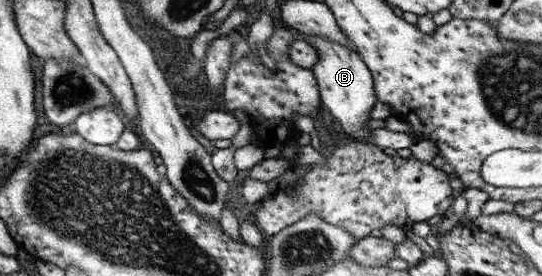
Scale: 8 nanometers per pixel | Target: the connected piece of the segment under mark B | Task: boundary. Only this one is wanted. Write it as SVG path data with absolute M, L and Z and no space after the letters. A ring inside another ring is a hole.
M306 33L298 37L313 46L317 52L316 62L309 69L314 75L322 106L339 122L349 136L348 138L369 143L371 130L362 128L370 120L368 112L376 100L371 74L367 66L360 60L356 51L330 39Z

